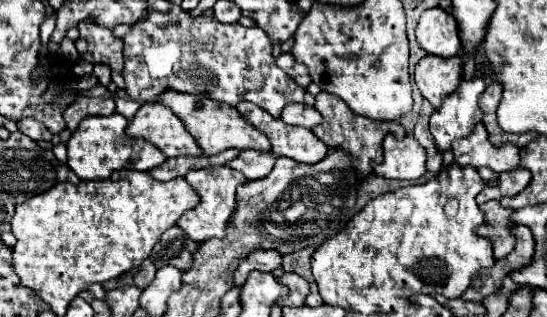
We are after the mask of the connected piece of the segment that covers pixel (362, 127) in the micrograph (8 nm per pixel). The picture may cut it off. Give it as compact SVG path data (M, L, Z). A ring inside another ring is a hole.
M321 91L315 97L315 109L323 115L321 125L315 127L313 132L318 136L329 149L341 148L347 149L353 157L355 157L355 167L359 169L361 175L367 175L373 169L373 163L381 163L383 159L383 139L385 135L397 135L397 137L405 137L405 127L399 121L377 121L377 119L367 119L363 115L353 113L345 101L341 101L339 97L333 97L331 93Z

